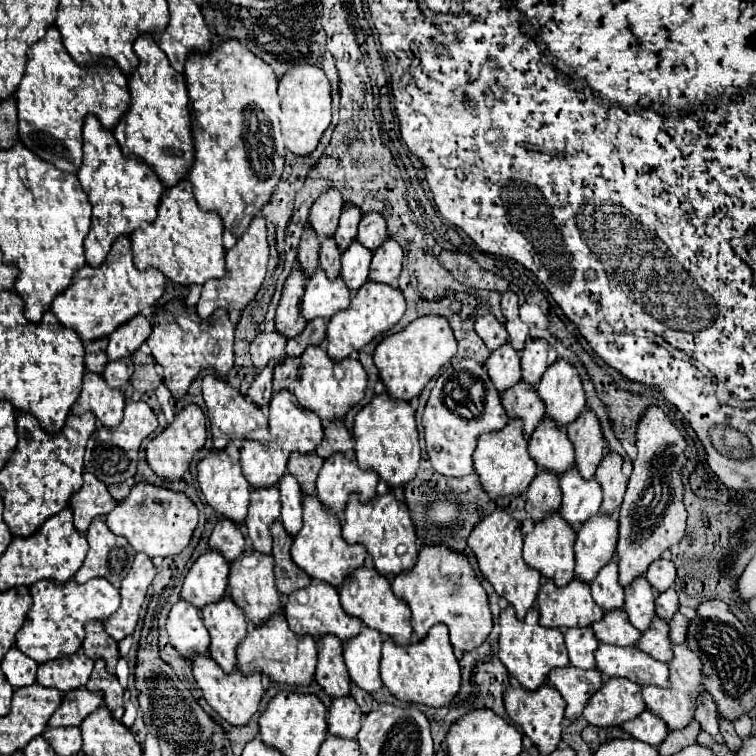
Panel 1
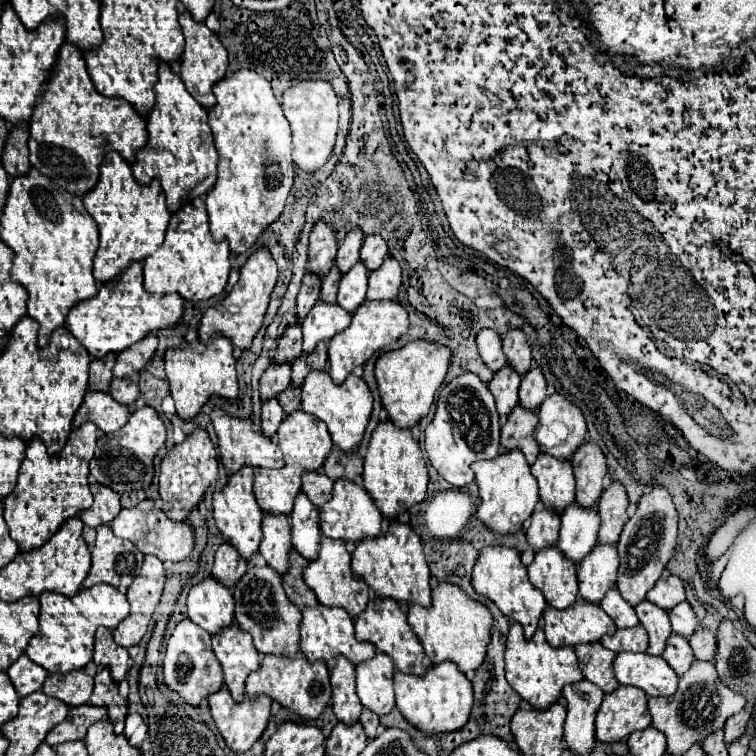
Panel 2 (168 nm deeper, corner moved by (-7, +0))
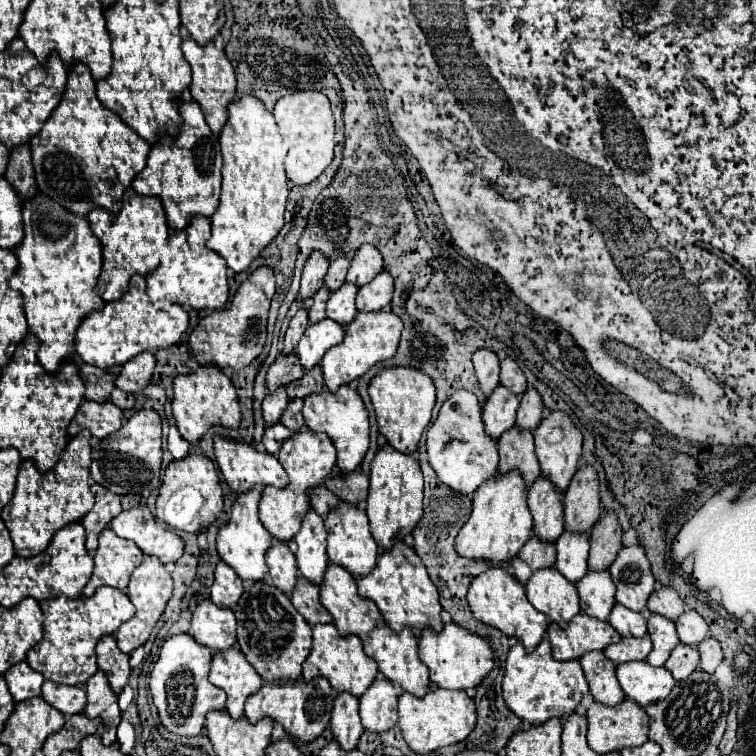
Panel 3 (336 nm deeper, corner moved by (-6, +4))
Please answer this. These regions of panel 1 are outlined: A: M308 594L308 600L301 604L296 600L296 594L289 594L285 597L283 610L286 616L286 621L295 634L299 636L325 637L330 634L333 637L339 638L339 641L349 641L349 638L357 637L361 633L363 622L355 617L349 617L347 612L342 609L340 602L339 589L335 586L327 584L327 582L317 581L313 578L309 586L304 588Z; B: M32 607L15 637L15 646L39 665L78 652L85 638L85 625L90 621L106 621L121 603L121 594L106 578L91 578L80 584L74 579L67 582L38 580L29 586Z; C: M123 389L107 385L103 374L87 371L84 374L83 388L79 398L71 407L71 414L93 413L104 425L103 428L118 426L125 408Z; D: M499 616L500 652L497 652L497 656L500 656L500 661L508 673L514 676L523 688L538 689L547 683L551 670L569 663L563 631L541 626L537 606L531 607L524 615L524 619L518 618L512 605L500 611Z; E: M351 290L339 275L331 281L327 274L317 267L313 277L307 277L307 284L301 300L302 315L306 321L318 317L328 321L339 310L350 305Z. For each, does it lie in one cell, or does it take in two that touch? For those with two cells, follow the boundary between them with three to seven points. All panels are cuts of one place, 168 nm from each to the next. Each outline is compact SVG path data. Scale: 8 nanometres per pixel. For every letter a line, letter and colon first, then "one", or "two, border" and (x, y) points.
A: one
B: one
C: one
D: one
E: one

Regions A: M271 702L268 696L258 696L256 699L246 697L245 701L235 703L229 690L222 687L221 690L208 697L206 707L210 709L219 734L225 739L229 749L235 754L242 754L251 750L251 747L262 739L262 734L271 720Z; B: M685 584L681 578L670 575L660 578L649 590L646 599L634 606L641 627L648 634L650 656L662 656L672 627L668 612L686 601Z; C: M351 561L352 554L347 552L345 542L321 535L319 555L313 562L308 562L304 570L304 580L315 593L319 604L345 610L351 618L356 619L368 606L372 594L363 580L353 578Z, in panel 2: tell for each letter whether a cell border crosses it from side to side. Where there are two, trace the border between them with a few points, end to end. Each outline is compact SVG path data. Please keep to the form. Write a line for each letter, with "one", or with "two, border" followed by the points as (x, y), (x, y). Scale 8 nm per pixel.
A: one
B: two, border (646, 598), (650, 603), (658, 605), (667, 612)
C: one

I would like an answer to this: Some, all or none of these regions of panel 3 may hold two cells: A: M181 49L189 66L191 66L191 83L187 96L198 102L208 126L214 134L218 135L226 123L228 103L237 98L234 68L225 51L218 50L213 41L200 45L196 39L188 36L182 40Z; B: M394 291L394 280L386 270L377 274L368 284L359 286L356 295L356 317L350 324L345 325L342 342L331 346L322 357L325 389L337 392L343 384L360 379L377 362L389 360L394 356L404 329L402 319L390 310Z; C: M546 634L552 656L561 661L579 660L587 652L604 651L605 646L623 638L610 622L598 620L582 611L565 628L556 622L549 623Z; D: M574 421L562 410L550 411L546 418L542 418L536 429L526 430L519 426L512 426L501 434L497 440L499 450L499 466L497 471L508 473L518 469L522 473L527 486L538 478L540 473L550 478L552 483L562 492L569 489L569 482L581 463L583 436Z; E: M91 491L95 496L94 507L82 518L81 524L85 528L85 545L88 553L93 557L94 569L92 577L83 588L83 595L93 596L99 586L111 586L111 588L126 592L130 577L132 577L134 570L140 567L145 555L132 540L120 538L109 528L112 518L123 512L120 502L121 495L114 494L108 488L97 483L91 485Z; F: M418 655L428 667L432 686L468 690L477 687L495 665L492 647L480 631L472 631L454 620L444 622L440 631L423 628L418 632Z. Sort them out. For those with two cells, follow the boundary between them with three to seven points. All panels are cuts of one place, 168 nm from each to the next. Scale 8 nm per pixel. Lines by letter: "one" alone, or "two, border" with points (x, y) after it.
A: one
B: two, border (389, 310), (383, 308), (371, 311), (358, 311)
C: one
D: two, border (533, 431), (534, 451), (541, 472)
E: two, border (108, 528), (106, 527), (98, 535), (97, 545), (92, 555)
F: one

